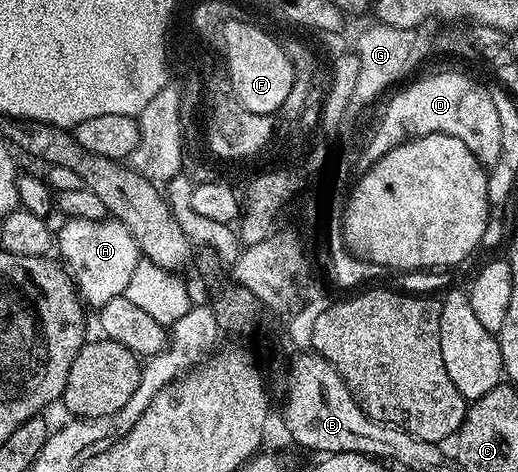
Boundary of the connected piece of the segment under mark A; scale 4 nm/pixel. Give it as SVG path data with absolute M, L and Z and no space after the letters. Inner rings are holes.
M68 218L60 234L55 235L54 246L60 249L59 261L65 262L79 297L93 308L104 306L116 295L123 295L137 265L142 262L140 246L121 222L115 220L86 220Z

